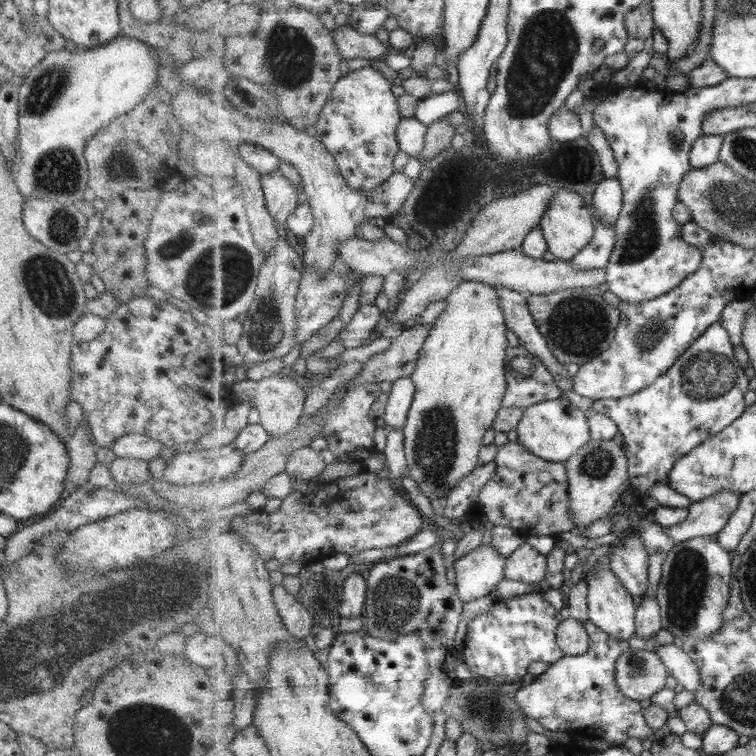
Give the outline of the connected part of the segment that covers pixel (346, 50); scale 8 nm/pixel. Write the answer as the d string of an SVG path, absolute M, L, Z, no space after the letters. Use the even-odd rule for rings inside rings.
M339 27L333 31L339 53L343 59L349 58L379 58L386 54L387 44L381 43L373 34L362 34L351 27Z

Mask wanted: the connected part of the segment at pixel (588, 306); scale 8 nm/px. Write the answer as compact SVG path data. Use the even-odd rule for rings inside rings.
M566 288L527 298L539 330L545 335L553 353L562 363L582 365L606 351L617 334L621 320L619 307L609 308L599 297L590 296L582 288Z

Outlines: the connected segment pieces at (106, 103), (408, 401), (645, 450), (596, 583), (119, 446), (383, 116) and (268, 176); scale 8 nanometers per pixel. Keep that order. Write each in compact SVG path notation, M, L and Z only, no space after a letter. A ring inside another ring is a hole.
M119 34L113 40L108 43L99 45L96 47L78 47L74 51L67 51L64 49L48 52L41 58L35 66L26 74L25 78L21 78L18 81L18 127L17 127L17 153L13 155L13 165L11 165L10 174L14 178L17 190L25 198L43 198L46 201L57 201L61 204L72 204L75 200L84 199L84 192L88 189L87 180L87 165L85 165L85 159L83 158L83 148L85 148L85 142L89 140L89 136L93 136L97 130L107 126L111 120L115 117L121 116L123 113L133 109L135 105L143 101L143 98L153 89L159 87L157 84L157 66L154 55L153 46L149 44L143 44L141 40L135 40L127 34Z
M411 377L401 378L393 383L390 390L387 413L385 413L386 427L404 431L408 422L408 412L413 404L417 389Z
M721 321L712 324L701 338L697 339L657 381L634 395L620 399L601 399L594 401L592 407L598 413L609 416L620 431L620 440L625 446L630 463L629 478L640 498L648 496L648 491L656 484L669 484L669 474L676 463L697 446L709 441L709 438L720 434L731 427L748 407L745 394L749 392L749 378L745 370L740 369L735 358L735 345L732 337Z
M592 565L589 567L588 574L592 574L587 579L589 589L588 604L589 604L589 620L593 621L601 630L604 630L607 634L613 634L613 638L621 638L621 640L629 640L636 634L636 610L637 604L633 602L633 595L625 588L624 583L619 579L609 567L595 566L595 572L592 571Z
M123 434L113 440L110 450L120 458L135 458L145 462L159 457L165 446L139 434Z
M371 66L349 70L335 86L314 128L314 133L333 154L353 190L371 192L396 173L393 162L395 154L401 150L397 133L402 118L393 86L389 79Z
M277 169L262 175L263 192L267 209L279 224L287 224L288 218L303 204L302 189Z

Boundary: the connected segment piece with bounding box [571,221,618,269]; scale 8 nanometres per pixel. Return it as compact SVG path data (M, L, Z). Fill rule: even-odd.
M597 221L593 241L573 260L575 269L606 269L617 243L615 225L605 225Z

